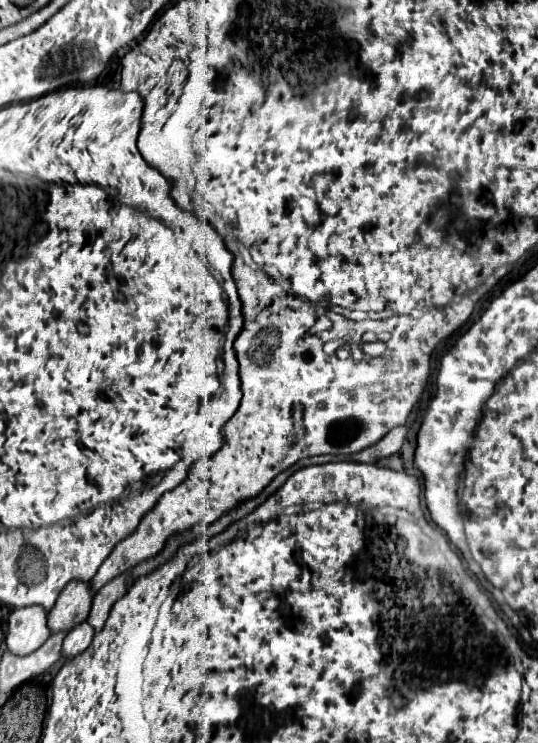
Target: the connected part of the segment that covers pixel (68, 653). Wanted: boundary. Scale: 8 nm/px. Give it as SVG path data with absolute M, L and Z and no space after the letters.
M84 621L82 625L78 625L76 629L72 629L66 637L64 637L64 645L62 645L62 655L70 661L72 657L78 657L80 653L84 653L84 649L88 649L88 645L92 643L94 631L92 627L88 627L88 623Z

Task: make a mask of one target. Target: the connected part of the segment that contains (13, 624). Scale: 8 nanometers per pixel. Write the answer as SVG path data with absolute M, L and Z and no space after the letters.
M38 605L14 609L8 617L6 649L18 657L34 653L50 637L46 625L46 611Z

